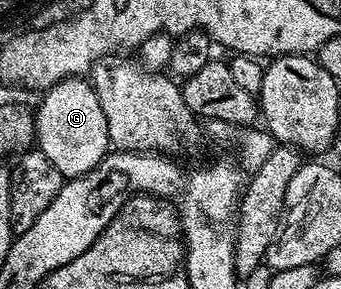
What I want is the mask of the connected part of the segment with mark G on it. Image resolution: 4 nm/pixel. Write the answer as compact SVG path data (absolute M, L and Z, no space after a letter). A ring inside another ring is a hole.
M73 76L70 80L59 82L55 86L44 89L41 105L35 108L35 144L40 152L51 158L55 170L63 178L82 176L93 172L95 166L104 156L109 155L111 145L107 134L107 118L103 114L103 106L99 106L99 98L95 94L92 83L80 76Z

